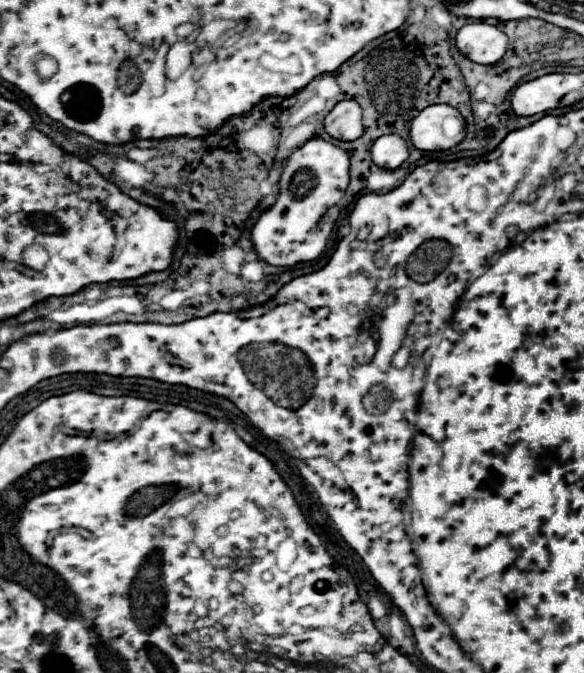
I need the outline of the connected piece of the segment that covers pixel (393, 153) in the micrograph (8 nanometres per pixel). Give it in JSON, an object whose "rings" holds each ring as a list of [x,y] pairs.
{"rings":[[[397,135],[379,137],[371,147],[373,163],[383,169],[397,169],[407,159],[407,143]]]}

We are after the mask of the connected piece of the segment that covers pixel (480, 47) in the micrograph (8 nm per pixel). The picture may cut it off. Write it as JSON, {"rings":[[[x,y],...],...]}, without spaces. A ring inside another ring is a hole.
{"rings":[[[467,23],[455,39],[457,49],[475,63],[495,65],[507,51],[507,35],[489,23]]]}

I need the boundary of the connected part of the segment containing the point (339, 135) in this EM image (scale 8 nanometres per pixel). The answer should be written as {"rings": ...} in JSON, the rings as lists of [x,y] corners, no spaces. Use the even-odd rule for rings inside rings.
{"rings":[[[353,99],[339,101],[325,117],[325,131],[341,141],[353,141],[361,137],[363,123],[361,123],[361,107],[357,105],[357,101]]]}

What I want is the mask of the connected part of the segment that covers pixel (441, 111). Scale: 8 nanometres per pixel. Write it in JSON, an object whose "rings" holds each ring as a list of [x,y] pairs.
{"rings":[[[431,105],[423,109],[409,129],[411,141],[421,151],[445,151],[461,143],[467,135],[465,119],[451,105]]]}

